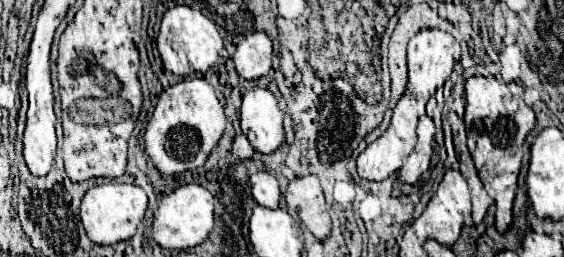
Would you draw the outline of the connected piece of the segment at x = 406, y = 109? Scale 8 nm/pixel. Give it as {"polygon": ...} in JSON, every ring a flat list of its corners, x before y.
{"polygon":[[427,28,427,30,417,32,409,40,409,46,407,46,407,68,409,68,407,88,403,92,403,98,399,98,397,106,393,108,389,128,375,142,367,144,367,148,357,156,357,172,361,178,379,182,379,180,389,178,393,172,397,172,403,166,403,162,407,160,407,154,411,154,411,150,415,148,415,142,417,142,415,128,417,128,419,116,425,112,427,100,451,76,453,66,459,60,459,56,461,56,459,42,443,30]]}

